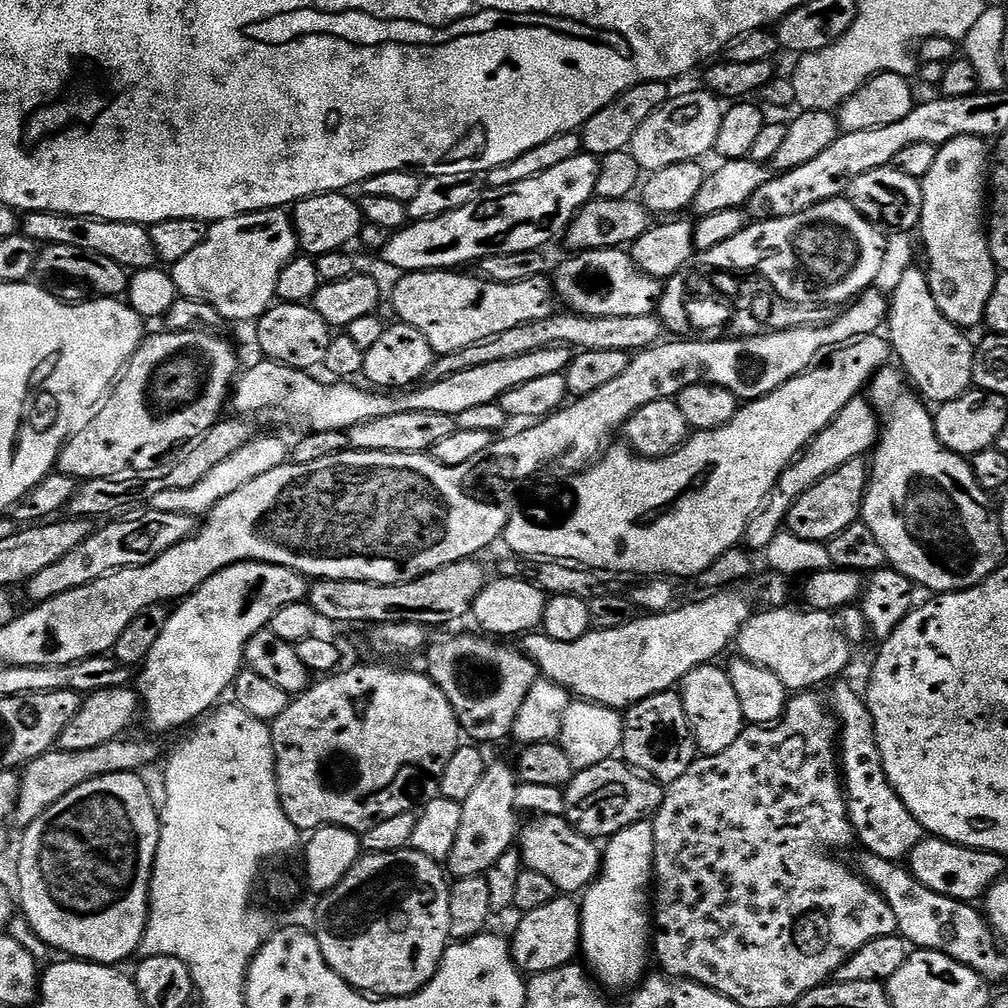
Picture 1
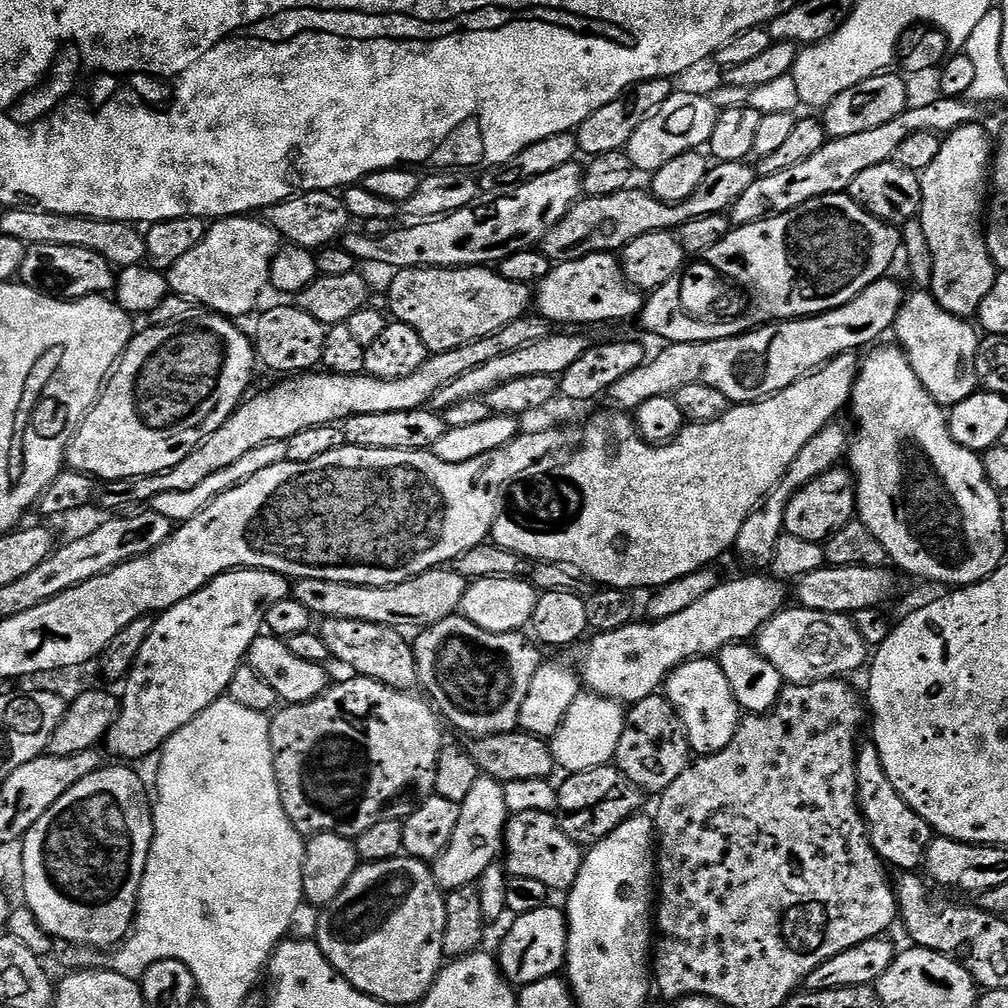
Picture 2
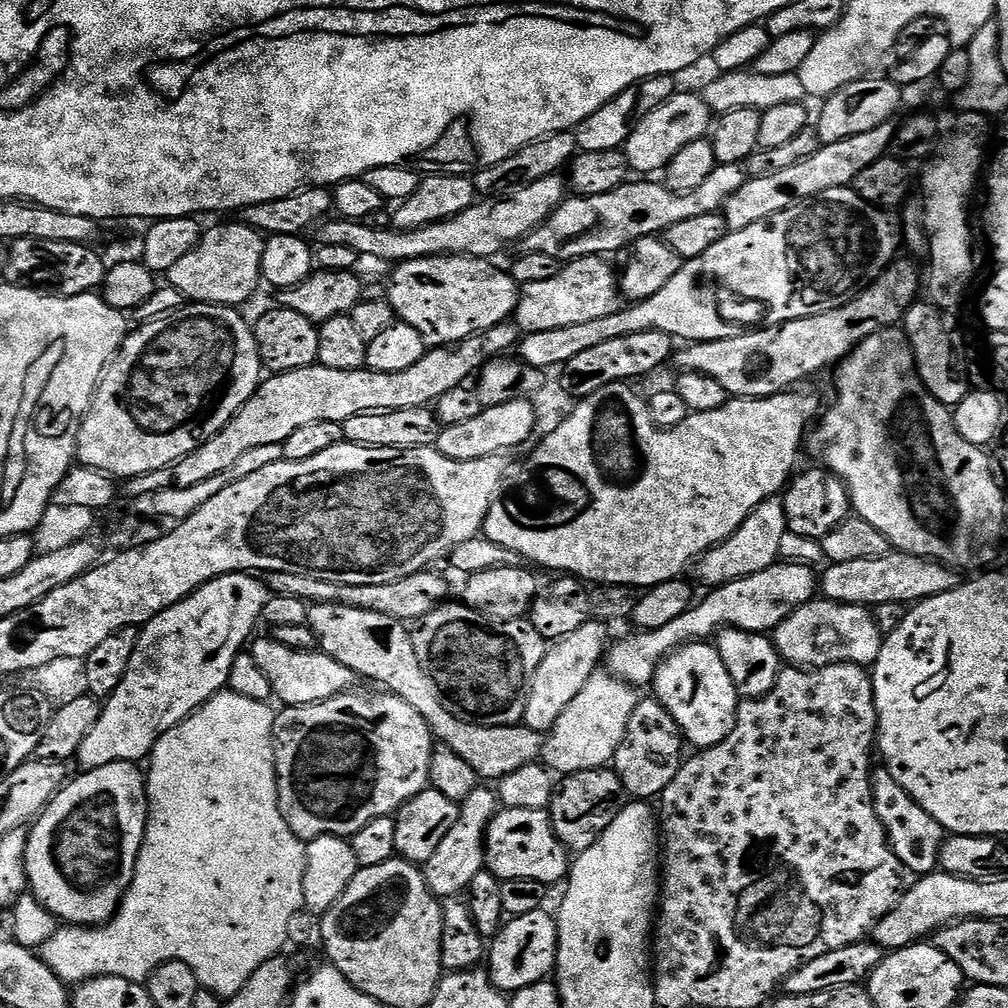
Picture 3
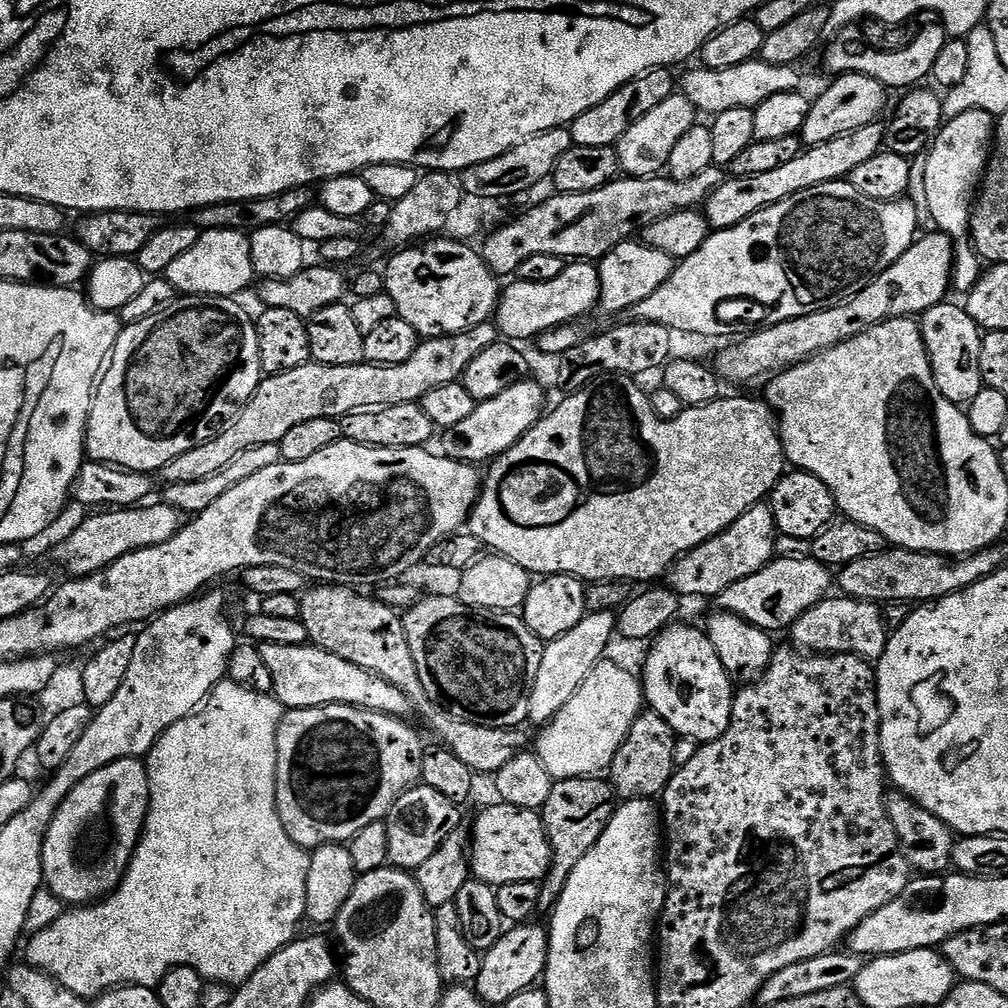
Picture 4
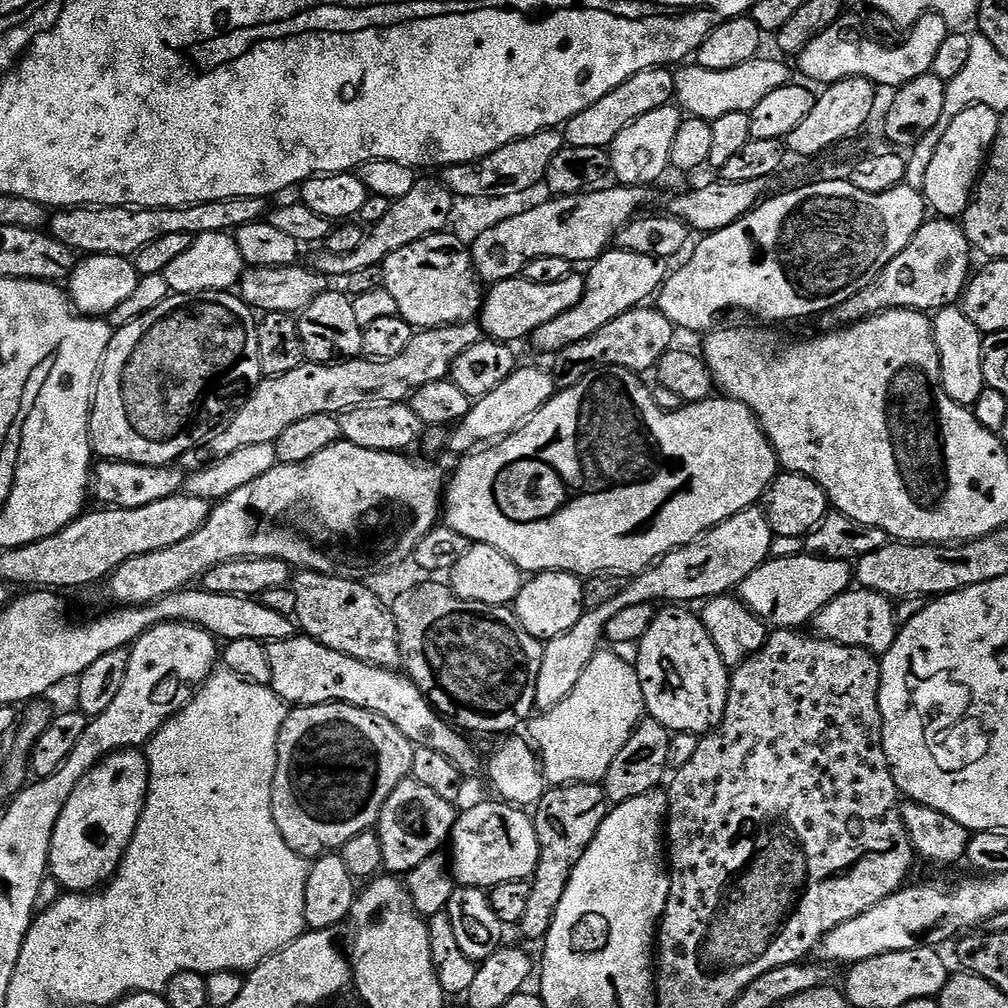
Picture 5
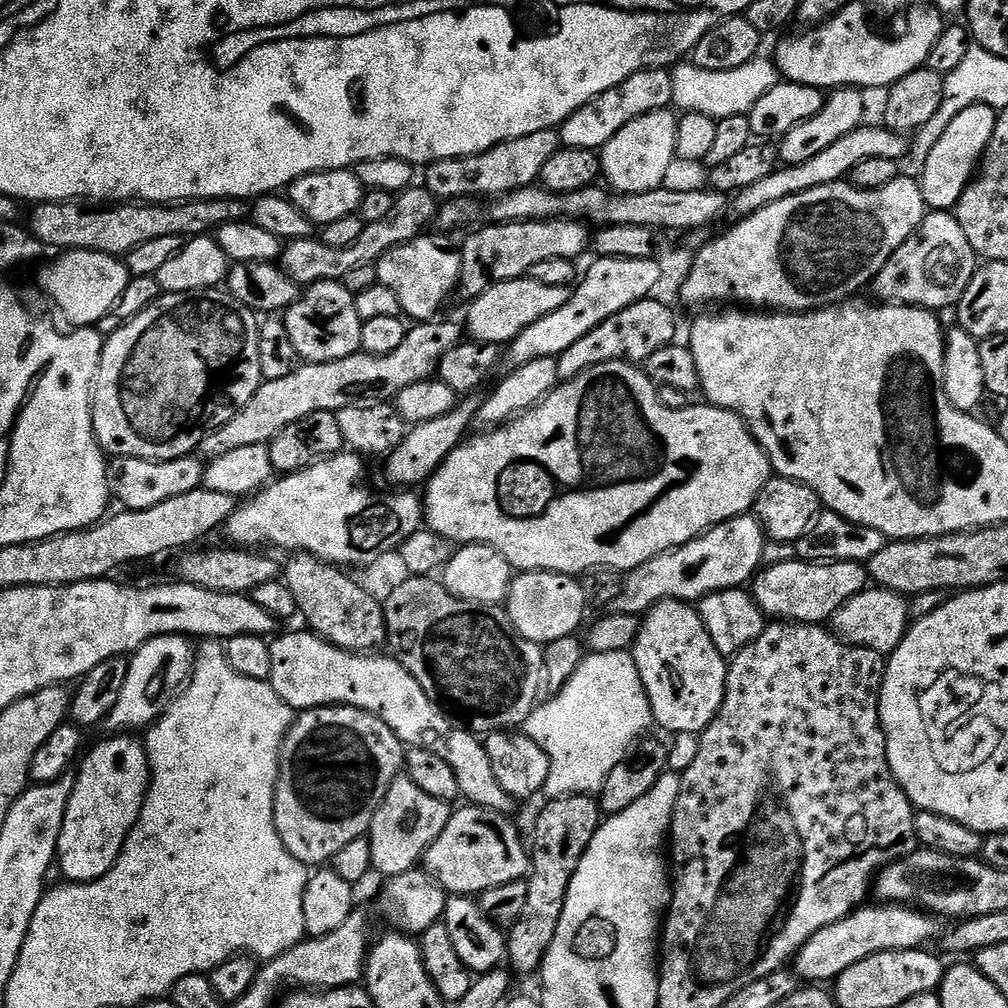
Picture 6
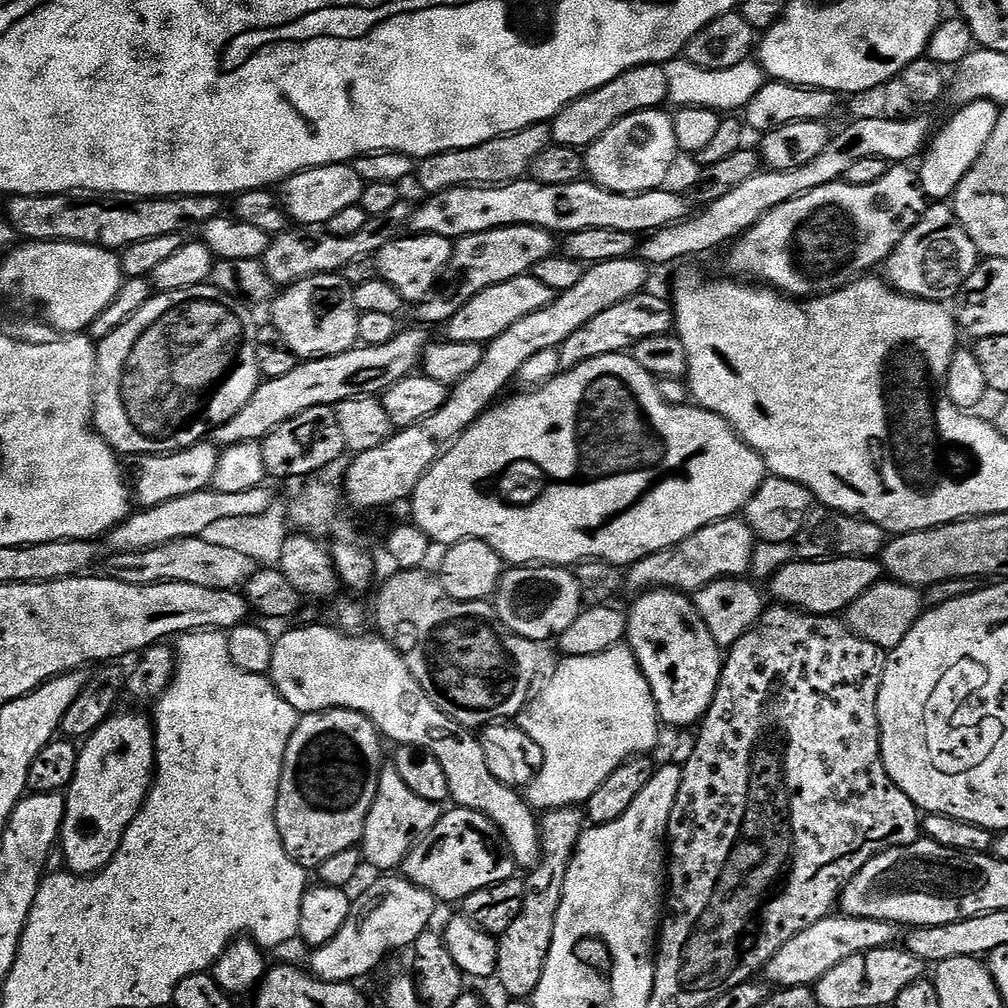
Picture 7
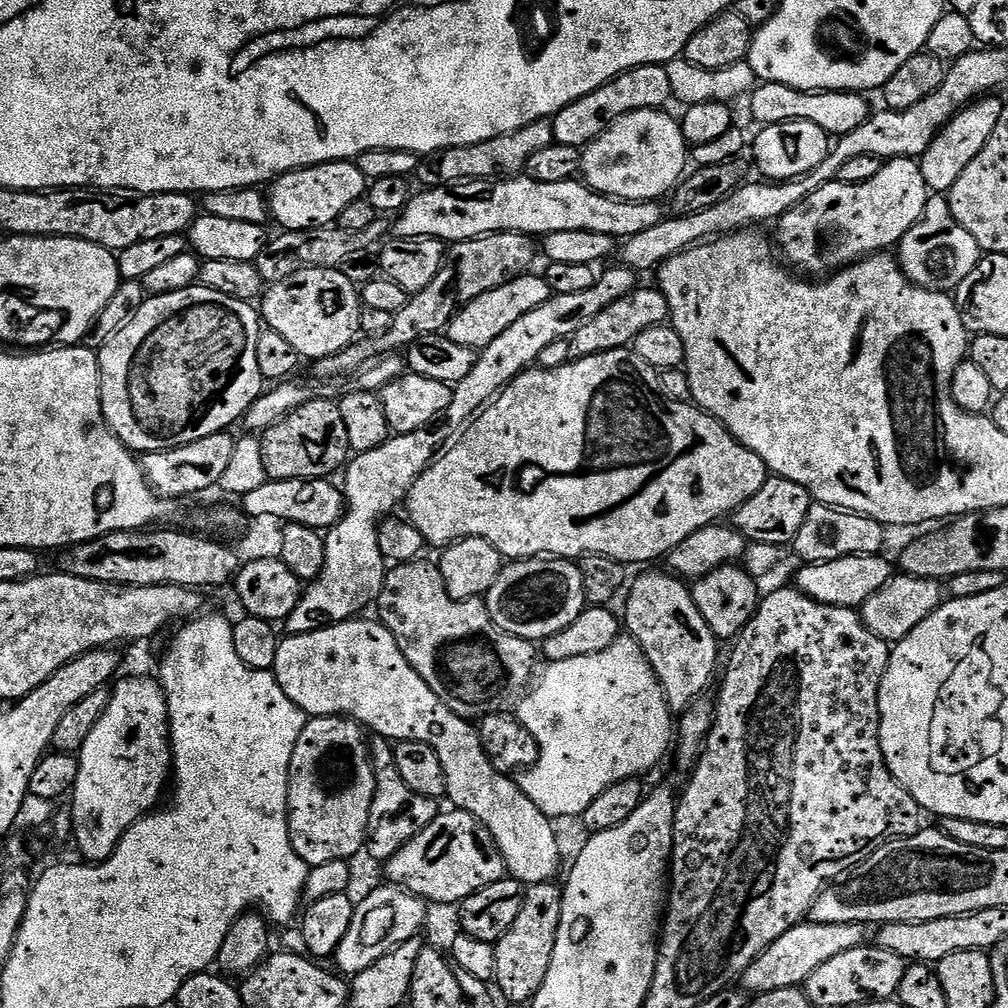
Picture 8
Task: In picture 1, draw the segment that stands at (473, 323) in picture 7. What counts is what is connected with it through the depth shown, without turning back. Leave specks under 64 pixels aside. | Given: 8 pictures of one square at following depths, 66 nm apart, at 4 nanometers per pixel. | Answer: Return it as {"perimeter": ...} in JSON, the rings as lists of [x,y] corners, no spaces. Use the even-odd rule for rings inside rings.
{"perimeter":[[[623,247],[599,248],[569,257],[554,275],[554,291],[571,311],[598,318],[638,318],[638,314],[650,316],[659,309],[665,285],[642,271]]]}

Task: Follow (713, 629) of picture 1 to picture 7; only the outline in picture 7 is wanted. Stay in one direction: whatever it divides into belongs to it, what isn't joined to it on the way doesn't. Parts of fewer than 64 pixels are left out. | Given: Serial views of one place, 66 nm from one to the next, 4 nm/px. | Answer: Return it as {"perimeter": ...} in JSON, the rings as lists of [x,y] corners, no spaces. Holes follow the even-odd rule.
{"perimeter":[[[855,556],[819,562],[797,559],[772,576],[770,587],[780,599],[777,601],[785,605],[799,608],[802,612],[813,612],[816,616],[836,616],[843,613],[859,596],[866,594],[870,586],[880,583],[881,579],[882,565],[876,558]]]}

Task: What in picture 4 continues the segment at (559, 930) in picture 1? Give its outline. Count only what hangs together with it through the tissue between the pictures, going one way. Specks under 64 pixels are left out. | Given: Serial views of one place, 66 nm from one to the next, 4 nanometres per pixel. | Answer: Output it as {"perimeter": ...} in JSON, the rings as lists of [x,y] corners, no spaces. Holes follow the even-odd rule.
{"perimeter":[[[536,922],[509,927],[489,952],[483,953],[481,960],[482,969],[479,970],[474,991],[488,1005],[503,1006],[514,998],[514,994],[522,994],[543,977],[548,961],[548,929],[544,926],[539,928]]]}

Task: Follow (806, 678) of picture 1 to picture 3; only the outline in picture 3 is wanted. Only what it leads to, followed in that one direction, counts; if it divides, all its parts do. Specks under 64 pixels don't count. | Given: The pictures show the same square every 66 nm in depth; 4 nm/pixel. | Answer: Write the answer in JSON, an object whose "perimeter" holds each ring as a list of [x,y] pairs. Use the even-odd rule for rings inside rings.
{"perimeter":[[[813,598],[796,608],[774,630],[774,643],[785,665],[811,670],[831,664],[858,664],[871,669],[882,637],[871,611],[862,604],[836,604],[833,600]]]}

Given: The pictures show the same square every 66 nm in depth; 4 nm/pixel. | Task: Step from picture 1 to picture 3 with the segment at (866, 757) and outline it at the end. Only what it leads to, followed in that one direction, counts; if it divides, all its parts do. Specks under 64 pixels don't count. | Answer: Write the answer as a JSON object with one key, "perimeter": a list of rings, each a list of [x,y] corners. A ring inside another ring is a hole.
{"perimeter":[[[880,766],[872,774],[872,801],[874,810],[878,814],[878,822],[882,822],[888,844],[894,850],[898,862],[913,877],[929,876],[940,868],[940,855],[946,839],[944,827],[937,820],[930,818],[914,798],[906,791],[895,778],[888,773],[887,767]]]}

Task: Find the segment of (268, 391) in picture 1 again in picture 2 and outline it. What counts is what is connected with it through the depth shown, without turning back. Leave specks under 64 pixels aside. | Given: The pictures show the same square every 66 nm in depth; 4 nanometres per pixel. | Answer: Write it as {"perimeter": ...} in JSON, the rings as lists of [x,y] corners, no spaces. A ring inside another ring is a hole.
{"perimeter":[[[553,331],[551,336],[522,346],[522,350],[510,350],[510,354],[502,354],[502,358],[493,358],[491,362],[486,362],[486,366],[478,366],[474,370],[462,374],[462,378],[454,378],[454,382],[450,382],[450,386],[442,386],[442,390],[438,390],[438,394],[434,394],[431,407],[443,410],[463,400],[487,397],[490,390],[494,390],[514,378],[524,378],[534,374],[546,374],[557,378],[563,376],[566,370],[570,370],[570,366],[574,366],[574,362],[578,362],[578,358],[582,358],[582,354],[586,354],[586,350],[590,346],[590,340],[579,336],[576,332],[579,331]]]}

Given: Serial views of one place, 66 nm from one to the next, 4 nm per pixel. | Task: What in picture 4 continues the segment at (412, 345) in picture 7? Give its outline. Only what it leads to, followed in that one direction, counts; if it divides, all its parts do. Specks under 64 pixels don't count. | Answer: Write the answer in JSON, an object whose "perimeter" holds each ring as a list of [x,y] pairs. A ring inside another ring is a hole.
{"perimeter":[[[495,323],[479,324],[470,330],[462,330],[453,336],[430,336],[421,339],[420,345],[406,358],[406,362],[398,362],[398,366],[378,366],[377,364],[355,364],[354,366],[330,366],[329,364],[317,364],[309,362],[298,366],[298,370],[286,370],[277,376],[264,376],[260,381],[258,390],[250,398],[250,402],[239,414],[236,420],[226,430],[222,430],[210,442],[202,442],[202,446],[194,446],[194,450],[186,450],[186,454],[178,454],[170,462],[166,462],[160,469],[159,479],[164,479],[165,485],[185,484],[186,482],[202,482],[230,466],[234,458],[238,458],[246,450],[266,446],[267,444],[279,444],[282,438],[293,426],[301,422],[310,422],[314,418],[339,418],[349,416],[360,408],[370,406],[398,406],[399,404],[414,404],[419,402],[430,390],[438,390],[438,386],[455,384],[463,377],[466,366],[501,339],[501,334],[496,329]]]}

